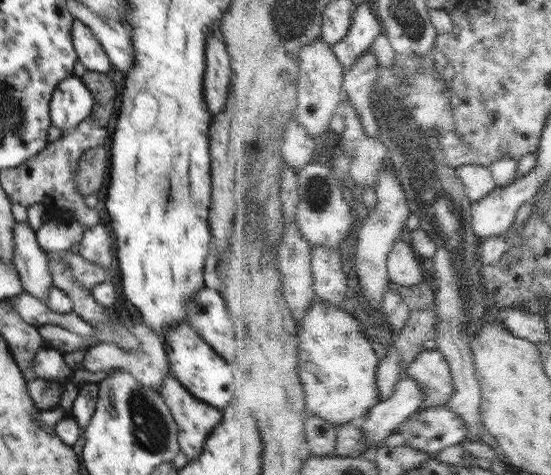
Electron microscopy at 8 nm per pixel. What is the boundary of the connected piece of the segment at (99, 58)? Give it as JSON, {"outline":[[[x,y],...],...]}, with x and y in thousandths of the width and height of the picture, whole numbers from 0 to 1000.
{"outline":[[[142,40],[132,42],[131,88],[140,109],[142,128],[167,152],[194,154],[203,133],[165,63]]]}

